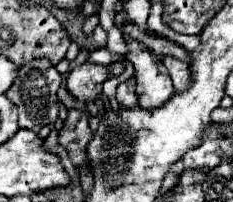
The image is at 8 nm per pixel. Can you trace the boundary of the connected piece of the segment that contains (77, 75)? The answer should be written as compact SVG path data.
M85 62L67 74L67 88L77 100L93 102L101 94L107 78L111 78L111 70L107 66Z

